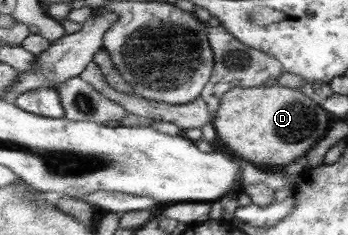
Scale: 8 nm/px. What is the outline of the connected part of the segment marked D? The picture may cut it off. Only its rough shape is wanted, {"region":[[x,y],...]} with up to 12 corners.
{"region":[[279,84],[232,88],[220,146],[255,164],[301,161],[330,112]]}

